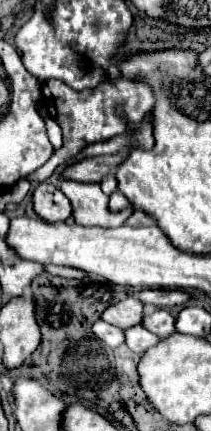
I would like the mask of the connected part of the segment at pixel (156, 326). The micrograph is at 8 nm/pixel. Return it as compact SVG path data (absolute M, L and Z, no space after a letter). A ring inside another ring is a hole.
M146 307L144 317L142 317L142 327L156 333L158 337L168 337L168 335L172 335L176 331L174 321L176 319L174 319L174 315L170 311Z

